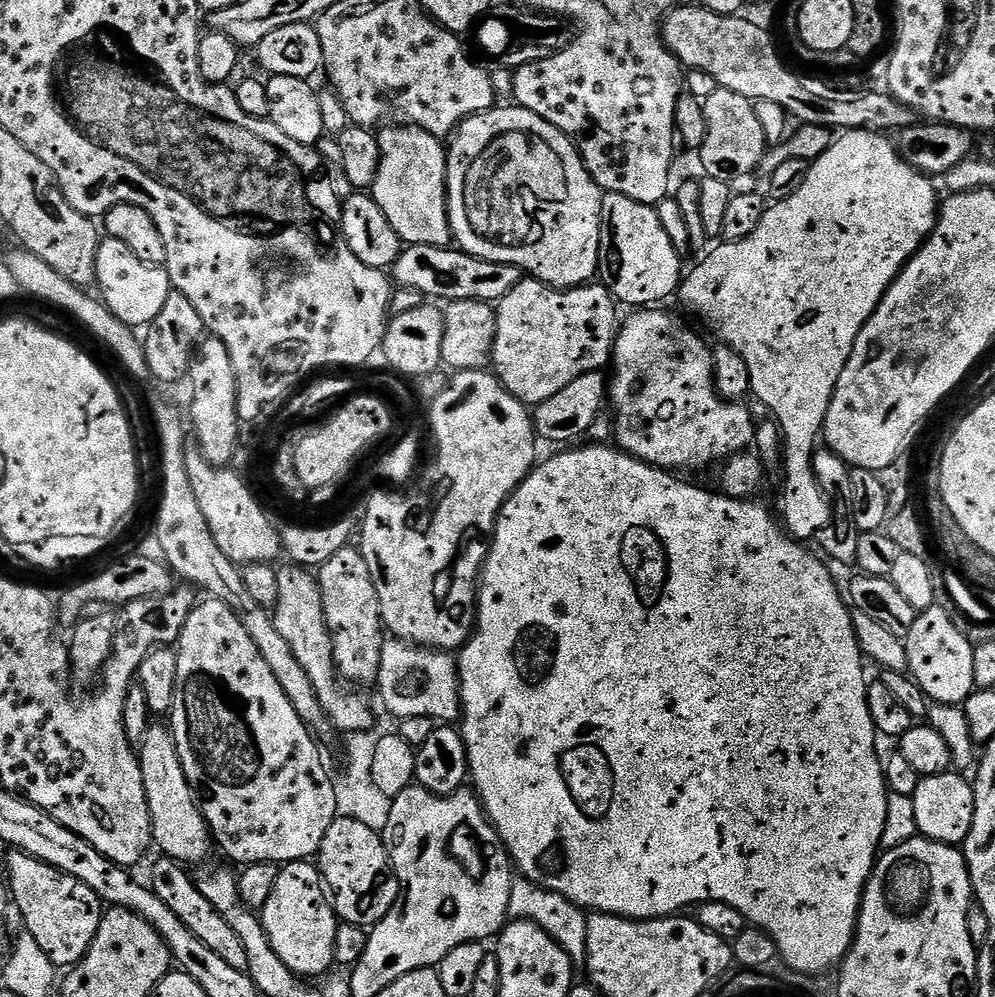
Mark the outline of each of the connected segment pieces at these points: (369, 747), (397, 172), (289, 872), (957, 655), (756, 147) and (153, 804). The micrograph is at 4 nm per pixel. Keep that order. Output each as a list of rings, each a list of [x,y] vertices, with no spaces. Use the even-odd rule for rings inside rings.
[[[382,712],[375,717],[370,731],[354,731],[345,735],[347,768],[344,778],[335,781],[336,815],[338,818],[353,818],[356,822],[368,826],[375,832],[383,833],[390,818],[392,799],[390,796],[382,793],[382,790],[374,784],[373,766],[375,751],[382,736],[397,736],[399,733],[400,720],[390,713]]]
[[[384,126],[379,129],[380,137],[380,165],[378,166],[378,178],[373,182],[370,189],[370,195],[373,200],[378,202],[378,206],[382,210],[382,214],[386,214],[386,218],[390,221],[390,226],[394,226],[394,230],[398,234],[398,238],[403,240],[405,245],[421,244],[422,246],[438,246],[439,248],[449,247],[453,243],[454,237],[452,227],[448,221],[448,157],[446,148],[441,137],[431,136],[426,130],[415,126],[396,126],[400,128],[388,128],[392,126]]]
[[[312,862],[285,864],[274,882],[274,890],[262,910],[264,933],[274,946],[274,954],[301,978],[320,976],[334,964],[334,934],[338,917],[326,891],[320,869]]]
[[[935,606],[919,613],[914,626],[910,626],[908,635],[904,640],[908,655],[908,672],[929,701],[936,703],[937,700],[940,704],[960,706],[972,695],[976,688],[974,682],[974,644],[973,641],[968,641],[968,634],[965,629],[954,626],[954,622],[950,622],[950,612],[945,608]]]
[[[717,87],[716,92],[710,94],[710,98],[706,98],[702,103],[706,114],[706,138],[702,147],[698,149],[698,156],[700,156],[701,166],[704,167],[703,175],[737,182],[736,180],[750,175],[752,171],[755,173],[760,163],[763,162],[764,153],[769,147],[768,139],[762,134],[762,126],[758,123],[755,103],[747,100],[742,94],[734,94],[734,90],[726,90],[722,87]]]
[[[149,723],[143,740],[138,745],[142,782],[146,786],[146,802],[150,810],[152,839],[155,847],[161,848],[169,860],[178,860],[185,866],[200,866],[205,863],[208,851],[214,848],[211,832],[204,815],[200,813],[197,797],[186,778],[186,770],[178,758],[176,740],[167,723]]]

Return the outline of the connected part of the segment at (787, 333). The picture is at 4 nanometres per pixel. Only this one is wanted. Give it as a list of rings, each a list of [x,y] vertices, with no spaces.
[[[861,128],[841,131],[833,139],[826,152],[809,163],[806,182],[802,182],[802,190],[798,190],[798,194],[790,194],[790,198],[775,201],[765,211],[762,222],[758,222],[758,230],[754,230],[754,234],[750,234],[750,238],[742,238],[738,242],[720,242],[720,245],[689,276],[687,273],[681,279],[678,289],[678,297],[680,296],[681,302],[698,319],[705,320],[720,335],[717,337],[723,343],[738,350],[738,354],[742,354],[746,366],[750,369],[751,395],[757,396],[776,415],[774,420],[784,439],[782,452],[783,455],[788,455],[784,460],[784,489],[780,492],[778,516],[782,521],[784,531],[792,539],[801,542],[815,541],[819,537],[820,531],[832,523],[832,506],[814,474],[812,458],[818,448],[815,440],[818,440],[821,435],[828,407],[832,405],[832,395],[836,393],[838,378],[842,378],[842,370],[854,350],[854,342],[858,338],[862,326],[866,326],[866,322],[882,302],[886,290],[896,281],[896,275],[908,265],[912,255],[924,245],[936,225],[938,199],[936,200],[936,188],[932,185],[935,183],[925,173],[919,172],[914,166],[907,164],[904,157],[900,155],[899,147],[893,141],[891,144],[888,140],[891,139],[887,135]]]

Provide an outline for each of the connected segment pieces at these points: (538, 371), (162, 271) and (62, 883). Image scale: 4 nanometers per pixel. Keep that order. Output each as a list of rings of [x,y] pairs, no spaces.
[[[520,279],[518,286],[514,286],[514,290],[510,290],[510,294],[506,294],[495,305],[496,334],[490,361],[491,371],[500,379],[500,385],[526,406],[546,402],[546,398],[570,386],[574,378],[582,378],[582,374],[609,367],[618,331],[616,308],[618,304],[612,293],[599,282],[582,284],[579,288],[552,288],[541,280]]]
[[[111,238],[101,239],[100,242],[100,249],[96,255],[96,284],[98,289],[100,288],[100,292],[98,291],[99,299],[104,301],[104,305],[119,320],[126,322],[134,330],[143,329],[151,324],[154,318],[158,318],[158,310],[162,310],[166,298],[174,291],[168,277],[167,267],[142,262],[142,258],[138,258],[138,254],[134,254],[134,250],[130,250],[130,246]]]
[[[12,850],[7,854],[9,855],[8,873],[6,873],[8,891],[15,911],[17,908],[21,918],[24,919],[23,931],[30,933],[57,969],[72,968],[90,950],[90,942],[94,942],[94,934],[98,934],[98,926],[104,917],[105,905],[98,898],[98,894],[94,894],[94,890],[90,890],[90,886],[86,886],[86,882],[78,882],[78,878],[74,878],[38,858],[27,856],[19,850]]]

